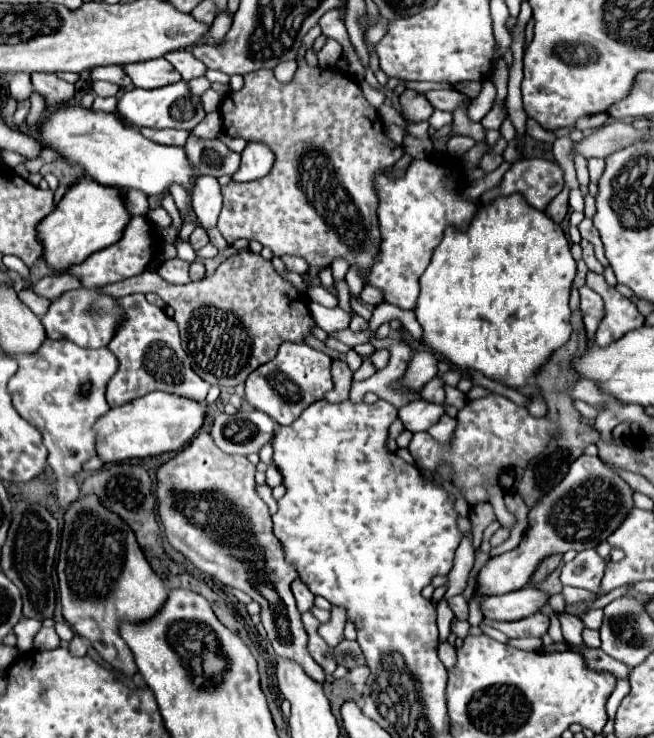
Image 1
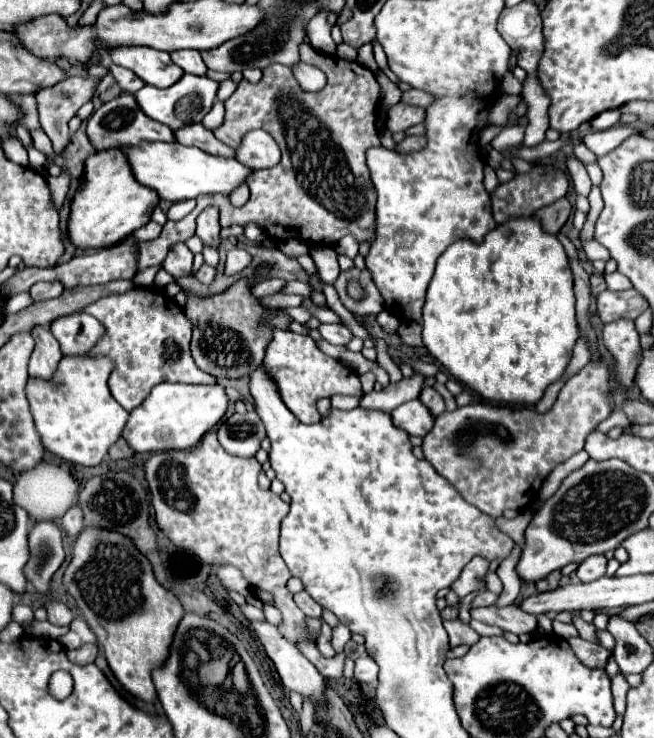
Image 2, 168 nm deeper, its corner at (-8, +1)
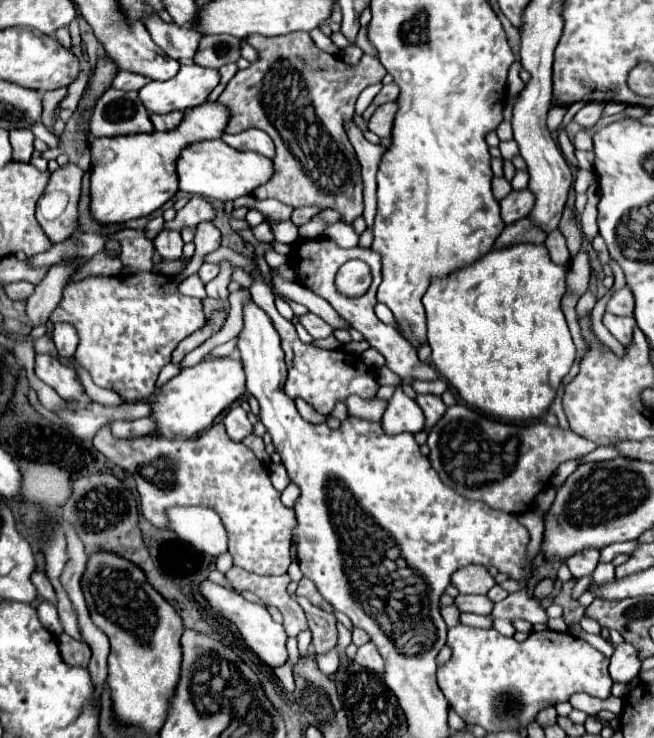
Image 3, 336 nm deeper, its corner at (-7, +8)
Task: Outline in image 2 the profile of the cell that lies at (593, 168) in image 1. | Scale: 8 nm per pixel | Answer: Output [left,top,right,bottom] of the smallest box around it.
[575,143,597,163]

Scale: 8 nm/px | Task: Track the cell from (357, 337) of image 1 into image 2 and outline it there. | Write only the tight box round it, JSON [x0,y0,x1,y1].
[319,325,353,345]

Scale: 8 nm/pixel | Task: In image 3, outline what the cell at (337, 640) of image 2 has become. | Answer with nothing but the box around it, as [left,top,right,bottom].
[318,650,338,676]

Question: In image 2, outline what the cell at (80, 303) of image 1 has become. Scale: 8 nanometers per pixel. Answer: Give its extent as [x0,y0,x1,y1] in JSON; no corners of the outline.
[49,311,105,355]

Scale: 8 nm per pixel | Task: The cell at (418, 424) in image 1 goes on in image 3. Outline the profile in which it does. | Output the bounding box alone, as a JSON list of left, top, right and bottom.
[380,388,424,436]

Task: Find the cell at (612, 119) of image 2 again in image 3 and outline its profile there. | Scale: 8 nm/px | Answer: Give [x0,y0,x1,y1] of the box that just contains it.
[574,104,602,128]

